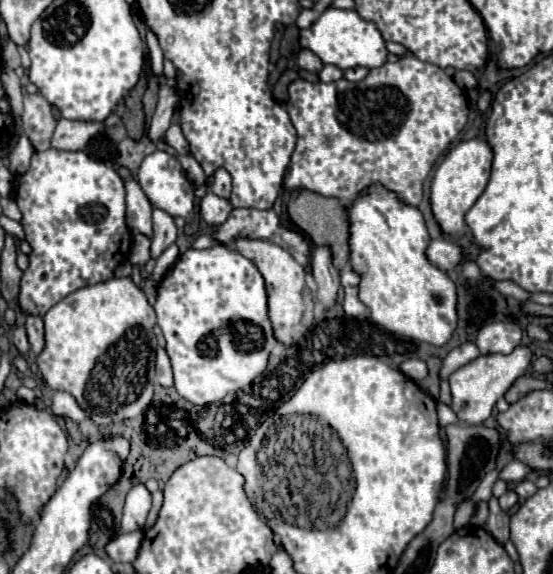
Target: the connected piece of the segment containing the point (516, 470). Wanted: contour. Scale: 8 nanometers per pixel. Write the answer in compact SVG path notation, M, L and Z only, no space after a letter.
M511 460L511 462L499 472L499 478L501 478L501 480L507 480L507 482L519 482L519 480L529 478L529 472L531 472L531 470L529 470L523 462Z

